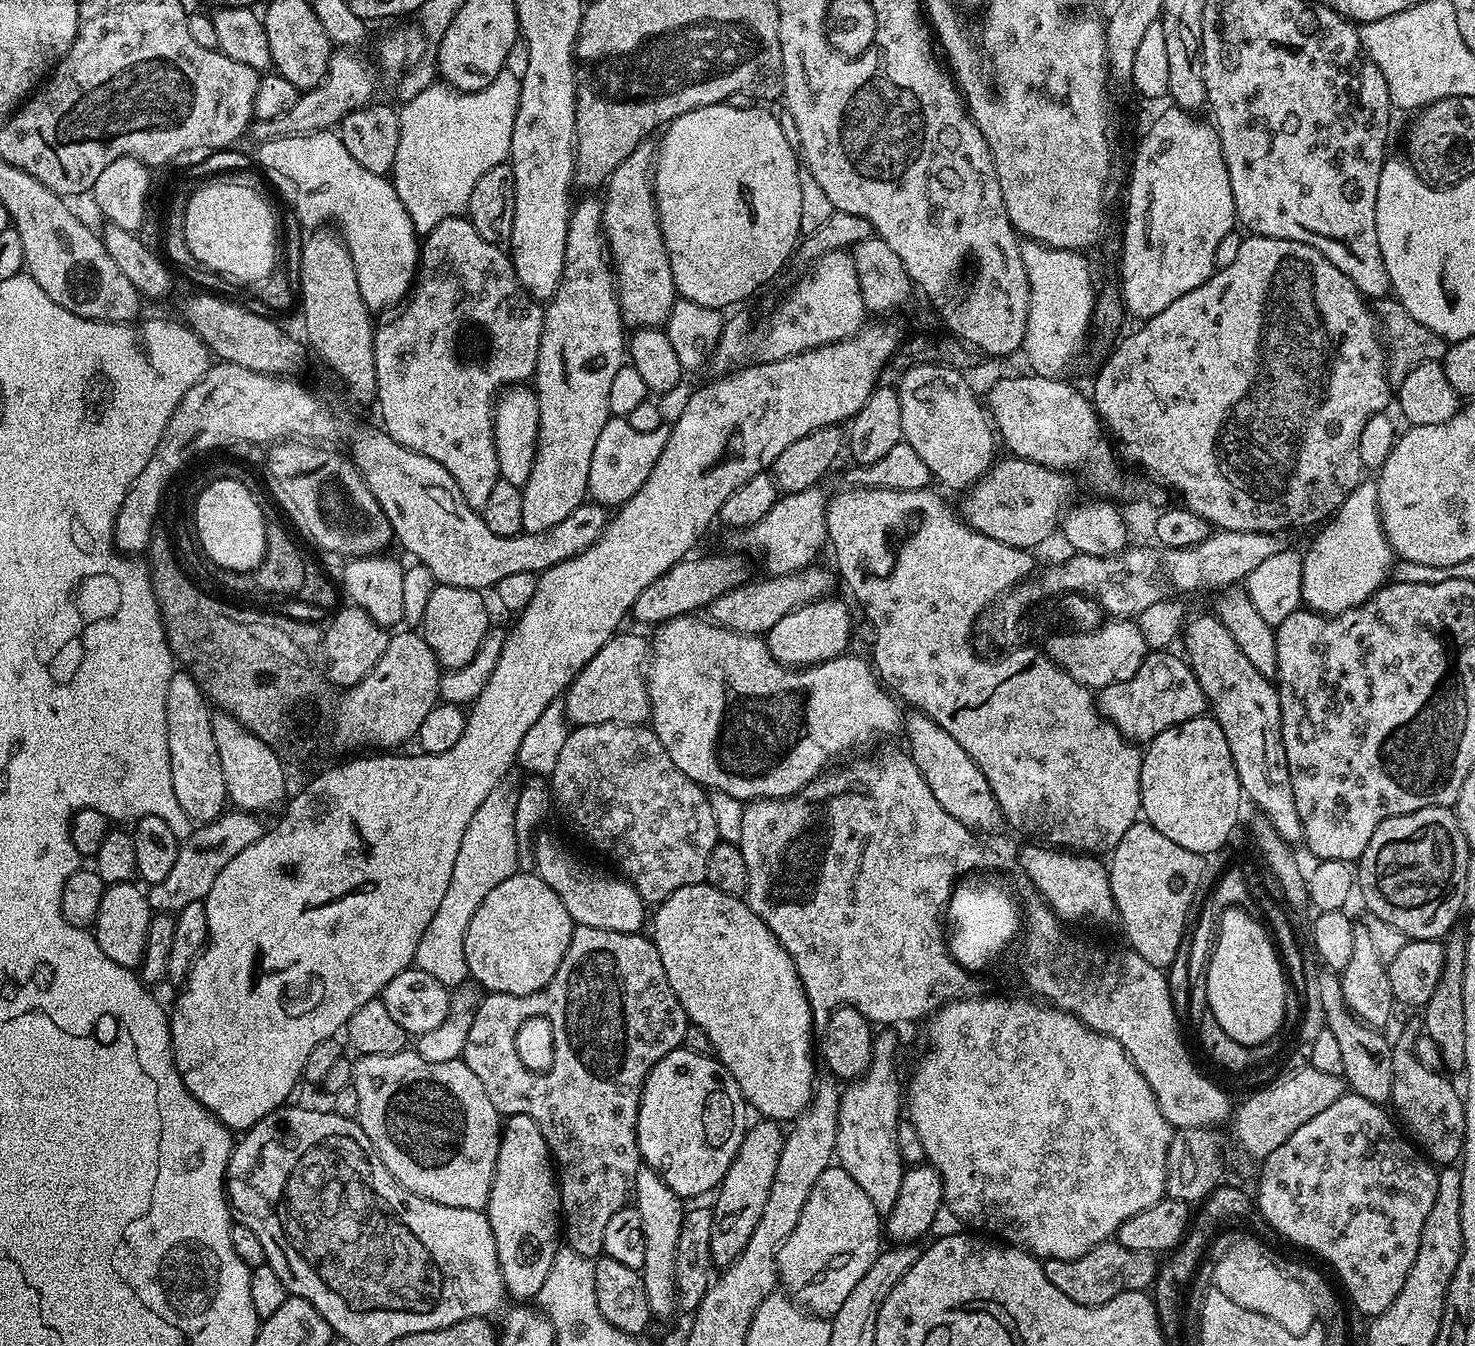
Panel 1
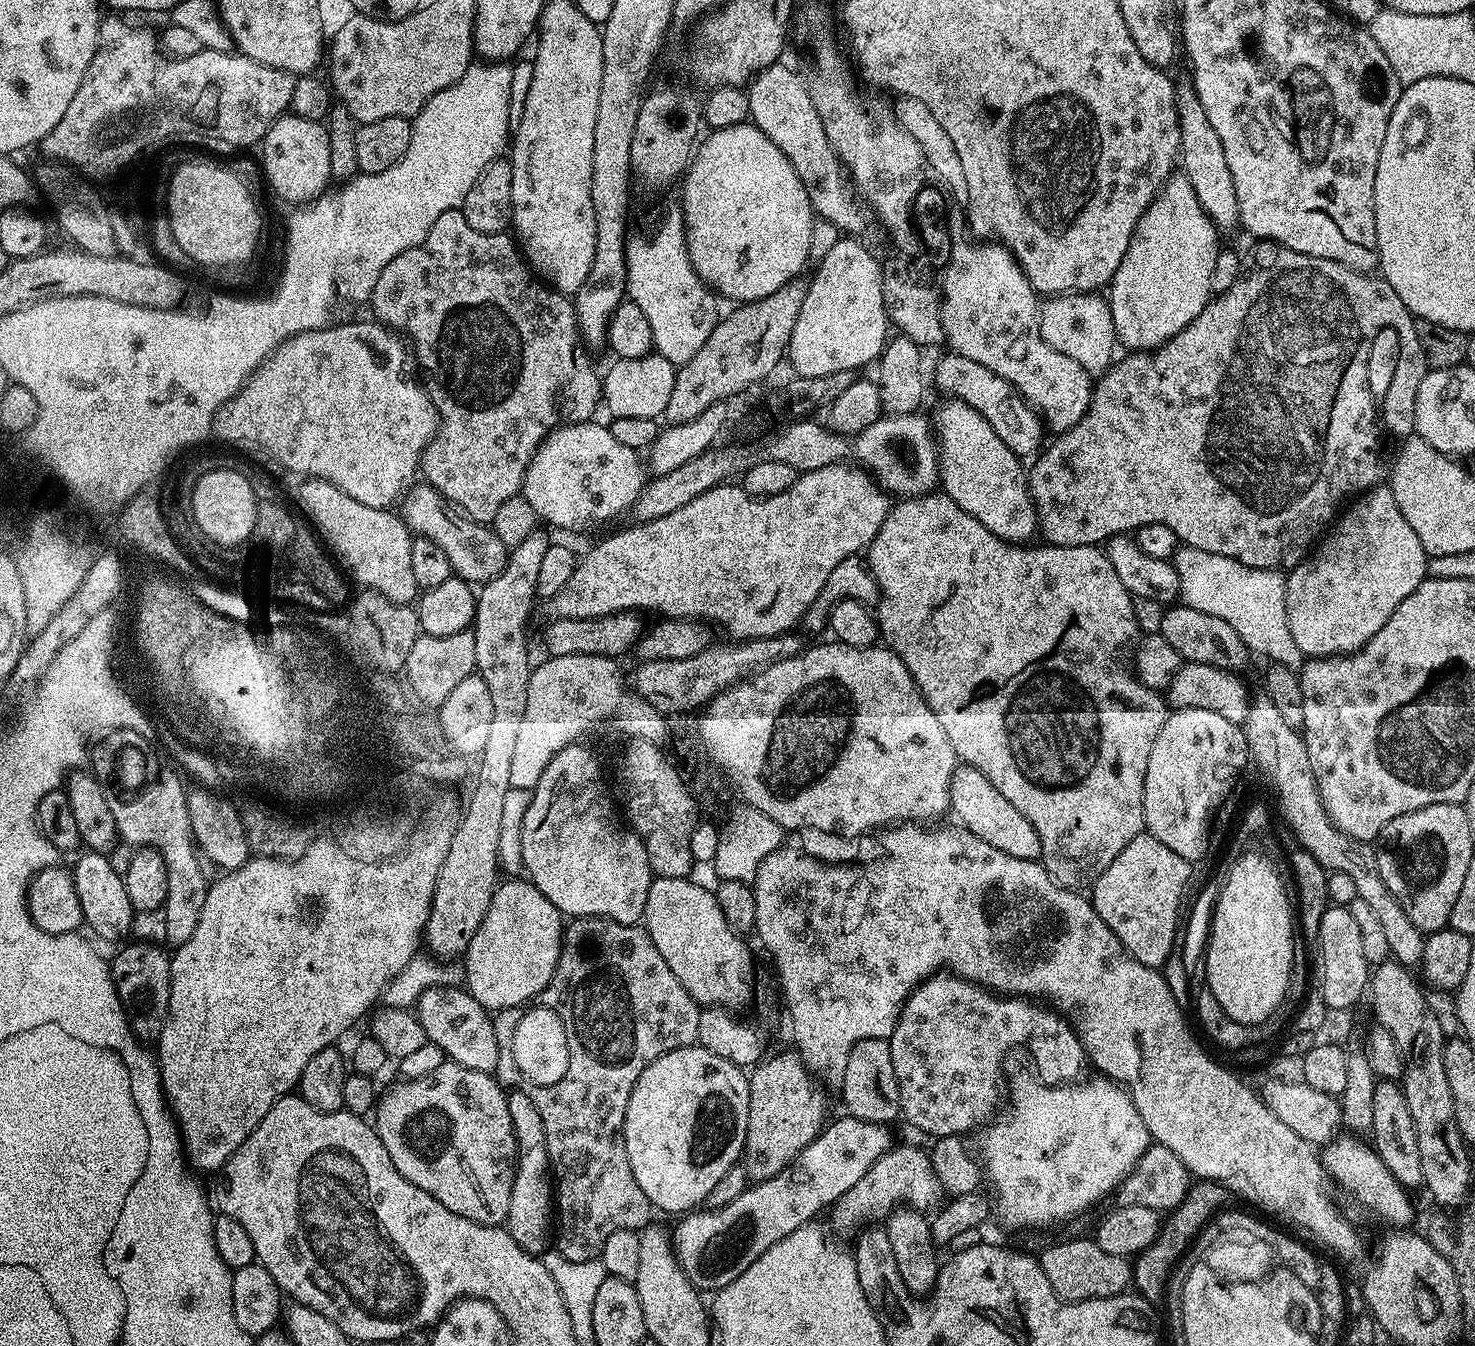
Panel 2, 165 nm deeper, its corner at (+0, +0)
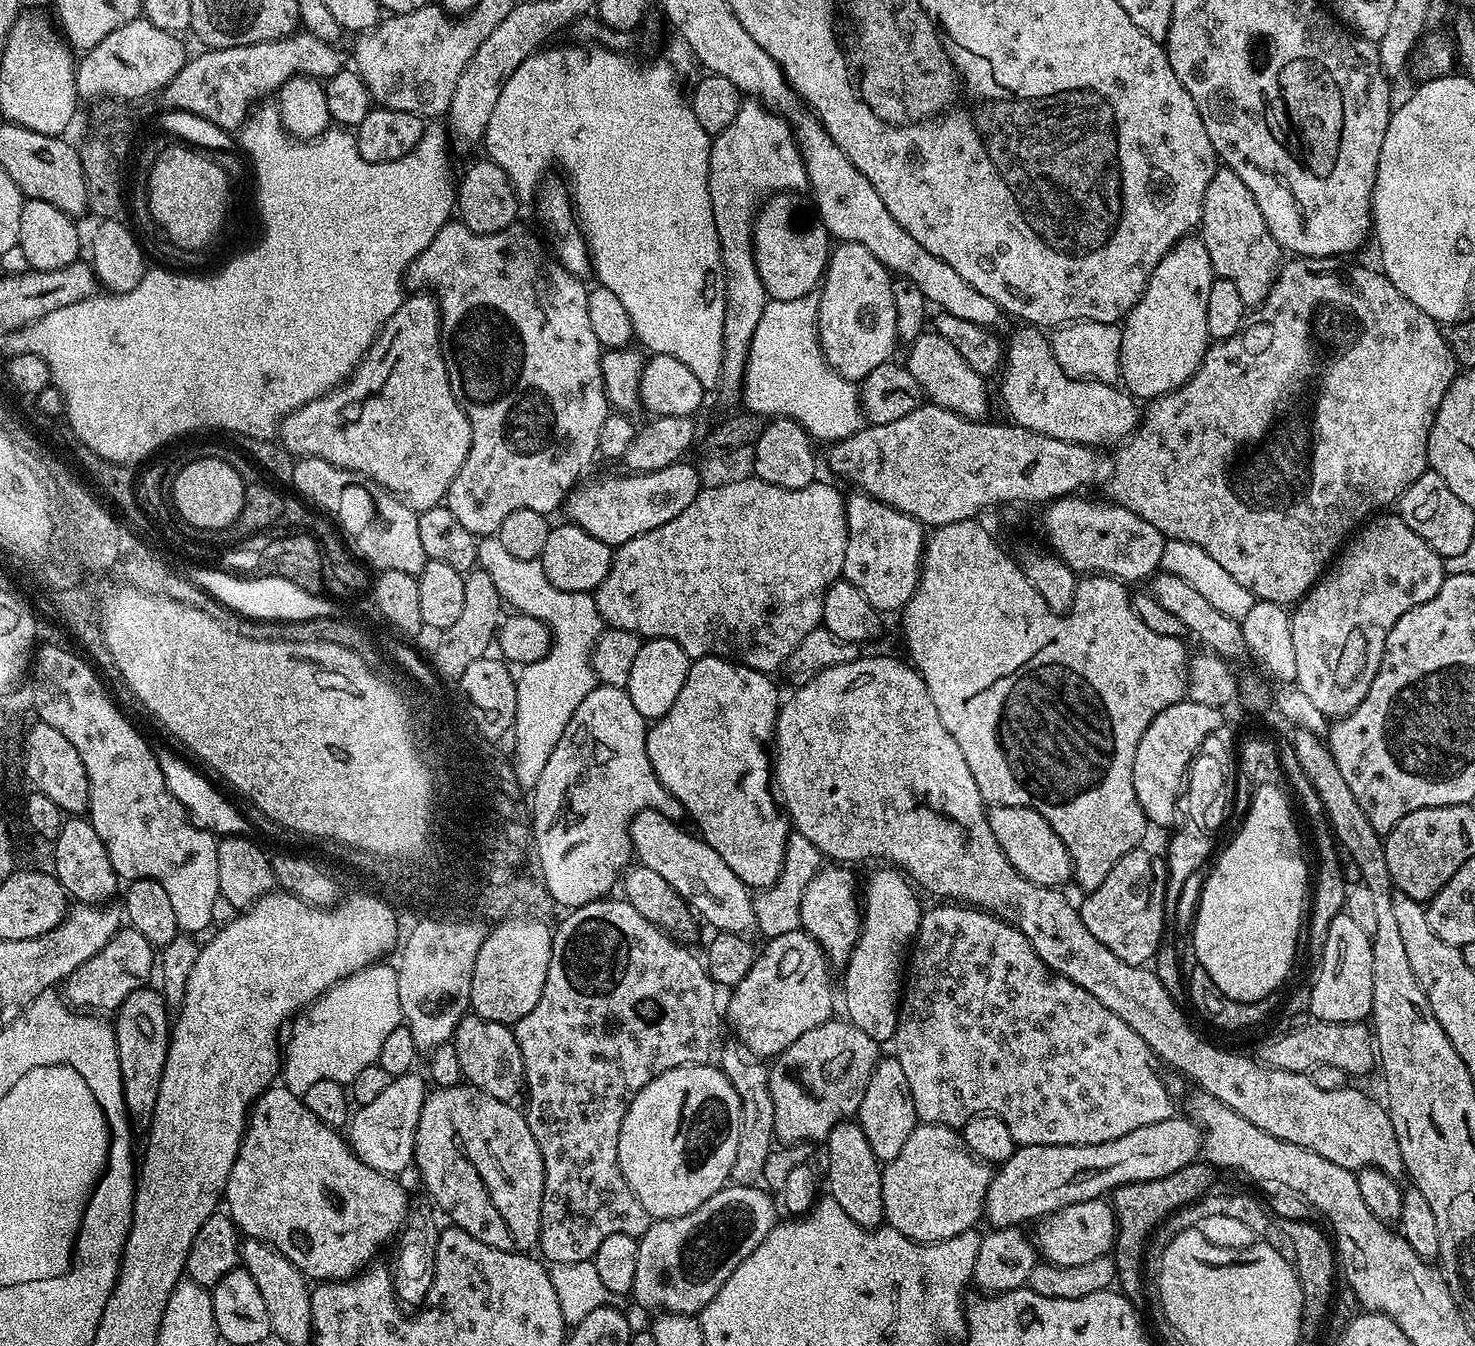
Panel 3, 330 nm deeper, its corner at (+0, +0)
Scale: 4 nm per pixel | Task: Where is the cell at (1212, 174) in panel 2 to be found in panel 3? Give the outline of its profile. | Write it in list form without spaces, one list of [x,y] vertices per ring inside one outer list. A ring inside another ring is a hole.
[[[1220,166],[1210,178],[1202,198],[1198,236],[1210,254],[1213,273],[1234,282],[1245,306],[1263,305],[1281,267],[1282,249],[1268,232],[1262,210],[1258,210],[1258,202],[1254,202],[1250,190],[1246,190],[1242,178],[1238,178],[1234,170]]]

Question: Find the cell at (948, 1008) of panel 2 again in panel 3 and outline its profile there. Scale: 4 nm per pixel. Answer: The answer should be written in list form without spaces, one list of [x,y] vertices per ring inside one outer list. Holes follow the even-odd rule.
[[[952,902],[956,904],[944,904],[941,908],[932,908],[923,913],[920,921],[920,930],[914,940],[914,947],[910,952],[910,960],[912,956],[912,965],[907,965],[906,979],[902,984],[902,999],[900,1001],[900,1017],[896,1023],[896,1034],[894,1037],[894,1055],[896,1060],[902,1066],[902,1074],[906,1074],[906,1082],[908,1083],[908,1092],[914,1098],[914,1110],[916,1111],[916,1119],[921,1124],[945,1124],[948,1128],[959,1129],[966,1121],[975,1116],[997,1116],[1002,1118],[1002,1122],[1006,1122],[1006,1126],[1010,1126],[1010,1134],[1016,1139],[1017,1145],[1026,1144],[1101,1144],[1102,1142],[1110,1142],[1122,1138],[1124,1134],[1130,1134],[1134,1130],[1138,1130],[1147,1124],[1162,1122],[1163,1120],[1173,1119],[1172,1112],[1172,1096],[1168,1093],[1168,1088],[1164,1085],[1162,1077],[1156,1073],[1156,1068],[1152,1065],[1154,1061],[1154,1053],[1146,1046],[1146,1042],[1138,1034],[1134,1034],[1134,1030],[1130,1030],[1130,1026],[1126,1026],[1126,1022],[1122,1022],[1122,1018],[1118,1018],[1118,1014],[1114,1014],[1114,1010],[1106,1010],[1106,1006],[1102,1006],[1102,1002],[1098,1002],[1098,998],[1094,998],[1094,994],[1090,994],[1086,990],[1082,990],[1082,986],[1078,986],[1074,982],[1070,982],[1065,976],[1060,976],[1057,972],[1053,972],[1051,968],[1046,967],[1042,962],[1042,958],[1038,958],[1038,954],[1032,949],[1032,944],[1025,938],[1020,929],[1013,926],[1007,919],[999,920],[999,915],[993,914],[988,910],[981,910],[979,907],[963,908],[963,903]]]

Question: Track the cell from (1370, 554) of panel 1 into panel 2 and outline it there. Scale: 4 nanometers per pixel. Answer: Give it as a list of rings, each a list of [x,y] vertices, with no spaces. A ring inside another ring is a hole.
[[[1377,486],[1355,497],[1331,525],[1327,535],[1315,545],[1311,555],[1287,573],[1286,618],[1294,646],[1308,658],[1342,656],[1358,651],[1386,626],[1386,618],[1398,610],[1400,603],[1418,590],[1428,576],[1429,559],[1422,542],[1418,542],[1418,534],[1414,534],[1410,522],[1402,518],[1391,487]]]

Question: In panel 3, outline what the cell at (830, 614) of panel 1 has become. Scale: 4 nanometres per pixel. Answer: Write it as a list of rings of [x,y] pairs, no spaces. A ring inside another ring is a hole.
[[[857,491],[846,500],[848,541],[843,579],[864,592],[873,607],[881,613],[903,609],[920,581],[924,559],[925,525],[914,516],[899,512],[873,496]]]

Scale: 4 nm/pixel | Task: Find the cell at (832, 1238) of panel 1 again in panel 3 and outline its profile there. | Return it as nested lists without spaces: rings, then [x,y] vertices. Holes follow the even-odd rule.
[[[917,1123],[916,1129],[910,1134],[910,1138],[906,1138],[906,1146],[902,1146],[902,1150],[898,1150],[898,1158],[887,1161],[883,1165],[880,1177],[882,1178],[882,1211],[884,1219],[893,1228],[897,1228],[903,1236],[907,1236],[909,1240],[923,1244],[936,1244],[939,1240],[949,1240],[958,1234],[975,1229],[976,1219],[981,1219],[984,1210],[984,1196],[988,1193],[988,1184],[992,1181],[994,1175],[991,1167],[985,1166],[981,1161],[977,1160],[964,1144],[963,1135],[957,1129],[948,1128],[945,1124],[921,1124]]]

